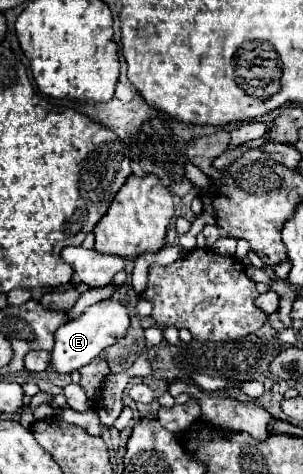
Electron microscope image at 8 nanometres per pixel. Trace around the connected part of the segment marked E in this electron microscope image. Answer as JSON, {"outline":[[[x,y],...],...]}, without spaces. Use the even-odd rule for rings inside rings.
{"outline":[[[106,299],[94,303],[92,307],[86,307],[80,317],[68,321],[56,331],[56,345],[52,349],[52,367],[58,373],[78,371],[80,367],[88,365],[96,355],[100,355],[108,345],[114,345],[118,339],[122,339],[128,327],[130,327],[128,309],[124,303],[116,299]]]}

